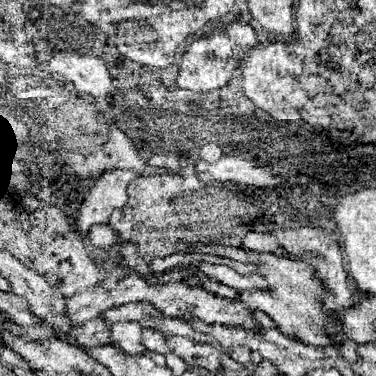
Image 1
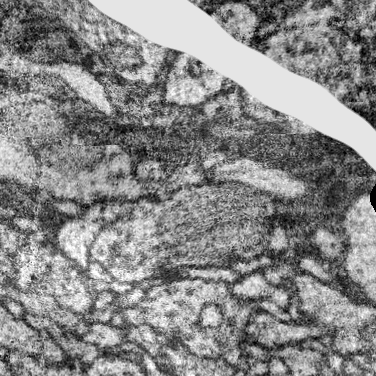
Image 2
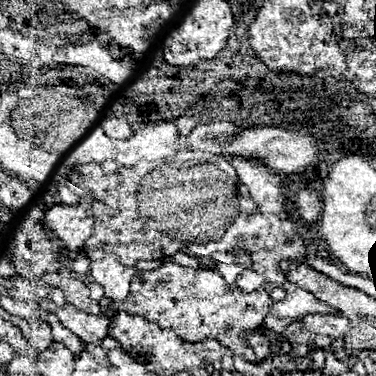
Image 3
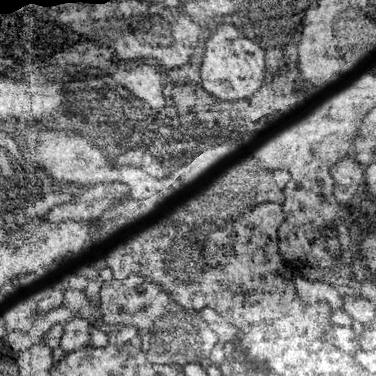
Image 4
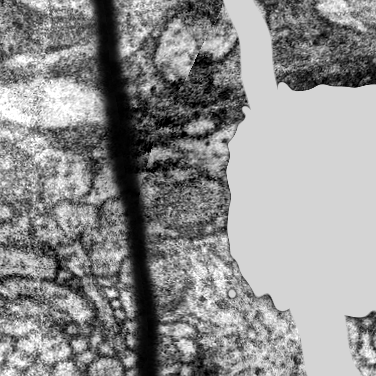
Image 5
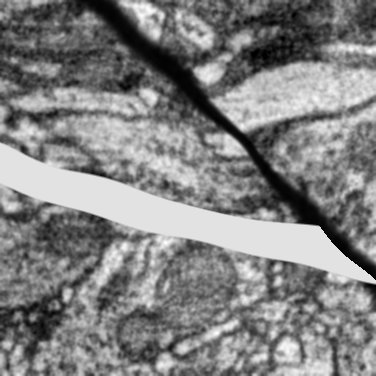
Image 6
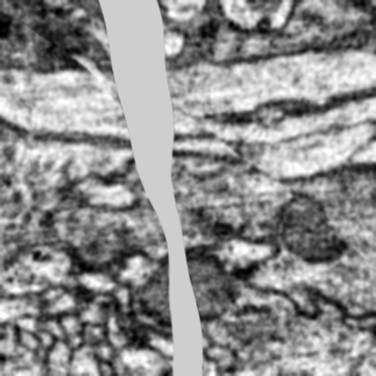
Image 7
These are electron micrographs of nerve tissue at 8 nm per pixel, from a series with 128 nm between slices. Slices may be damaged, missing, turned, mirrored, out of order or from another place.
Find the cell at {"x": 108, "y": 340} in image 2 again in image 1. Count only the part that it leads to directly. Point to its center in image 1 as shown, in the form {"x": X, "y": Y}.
{"x": 128, "y": 336}

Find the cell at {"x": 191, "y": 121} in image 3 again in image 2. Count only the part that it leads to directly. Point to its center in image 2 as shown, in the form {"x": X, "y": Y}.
{"x": 214, "y": 158}

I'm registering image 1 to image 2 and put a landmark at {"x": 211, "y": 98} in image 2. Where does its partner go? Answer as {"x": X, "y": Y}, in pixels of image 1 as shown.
{"x": 224, "y": 81}

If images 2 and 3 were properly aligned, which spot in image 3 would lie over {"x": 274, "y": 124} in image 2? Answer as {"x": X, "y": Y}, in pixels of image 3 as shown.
{"x": 273, "y": 91}

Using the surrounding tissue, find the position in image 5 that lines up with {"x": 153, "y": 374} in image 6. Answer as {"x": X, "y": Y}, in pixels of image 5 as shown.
{"x": 195, "y": 350}

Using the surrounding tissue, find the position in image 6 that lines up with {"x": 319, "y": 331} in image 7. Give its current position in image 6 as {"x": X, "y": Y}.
{"x": 89, "y": 340}

